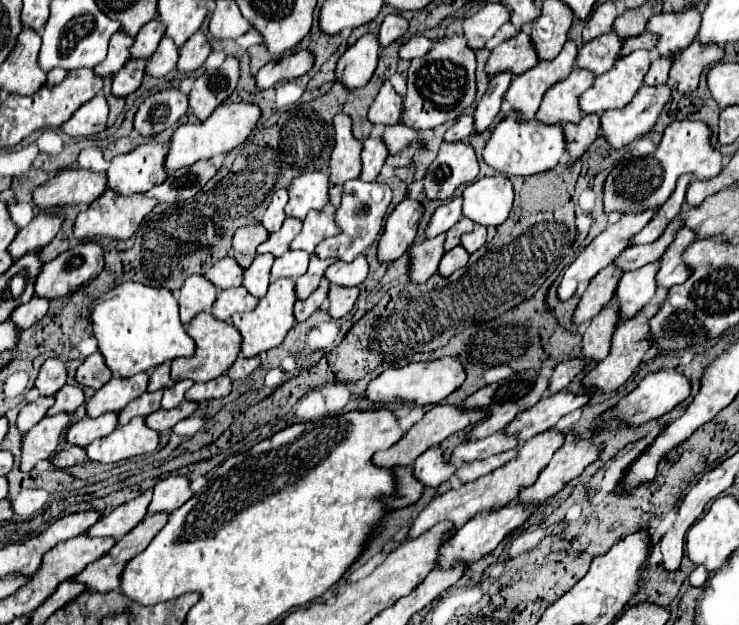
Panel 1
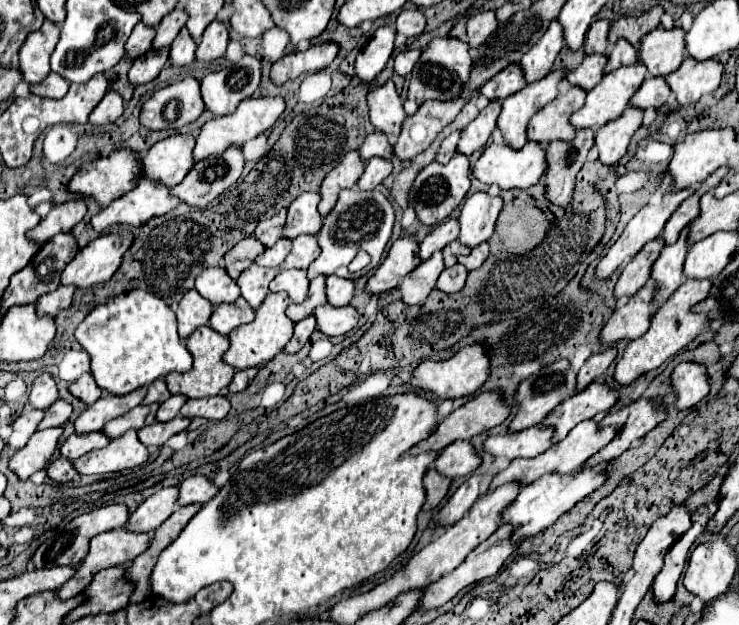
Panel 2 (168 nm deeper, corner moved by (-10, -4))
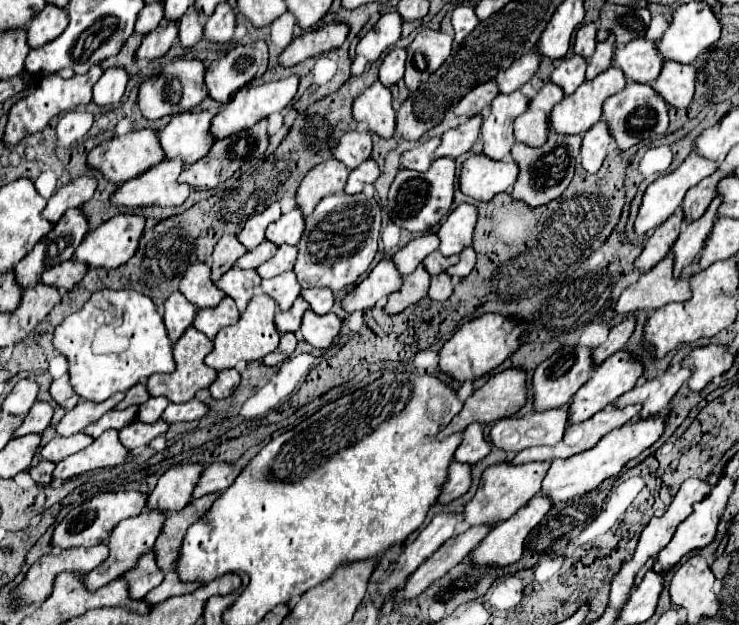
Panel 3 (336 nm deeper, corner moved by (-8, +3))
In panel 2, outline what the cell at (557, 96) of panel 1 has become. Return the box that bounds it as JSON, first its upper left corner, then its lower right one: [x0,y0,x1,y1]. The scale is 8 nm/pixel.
[528,87,586,143]

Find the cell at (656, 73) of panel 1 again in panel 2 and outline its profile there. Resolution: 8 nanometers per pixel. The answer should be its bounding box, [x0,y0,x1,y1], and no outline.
[630,77,670,109]

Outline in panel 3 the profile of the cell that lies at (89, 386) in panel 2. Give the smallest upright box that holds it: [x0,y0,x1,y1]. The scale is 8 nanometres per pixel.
[50,376,78,410]

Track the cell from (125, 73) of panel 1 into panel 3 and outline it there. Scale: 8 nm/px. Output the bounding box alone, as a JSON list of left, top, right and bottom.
[138,20,178,60]

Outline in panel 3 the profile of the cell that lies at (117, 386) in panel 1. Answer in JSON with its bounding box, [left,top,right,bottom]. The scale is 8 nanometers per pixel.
[56,392,124,436]

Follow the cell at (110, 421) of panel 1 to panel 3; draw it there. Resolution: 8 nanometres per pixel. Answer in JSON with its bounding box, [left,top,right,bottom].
[40,434,92,462]

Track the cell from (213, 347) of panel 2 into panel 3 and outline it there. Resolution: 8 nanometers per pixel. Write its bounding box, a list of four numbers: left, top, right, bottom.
[146,326,216,404]

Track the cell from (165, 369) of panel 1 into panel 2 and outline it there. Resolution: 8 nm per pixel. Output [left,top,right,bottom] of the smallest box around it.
[144,379,170,405]

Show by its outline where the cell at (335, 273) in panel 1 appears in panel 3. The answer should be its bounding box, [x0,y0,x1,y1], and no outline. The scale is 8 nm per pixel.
[300,288,334,316]

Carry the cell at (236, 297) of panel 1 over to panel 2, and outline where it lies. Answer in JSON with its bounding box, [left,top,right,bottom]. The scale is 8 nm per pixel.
[210,297,254,335]

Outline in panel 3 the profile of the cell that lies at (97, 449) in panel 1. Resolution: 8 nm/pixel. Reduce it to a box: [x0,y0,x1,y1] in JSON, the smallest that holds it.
[52,430,128,482]

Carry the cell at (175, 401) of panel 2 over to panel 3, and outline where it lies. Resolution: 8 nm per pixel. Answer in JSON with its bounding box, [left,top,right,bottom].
[136,398,168,422]

